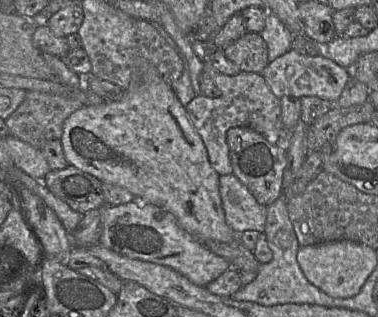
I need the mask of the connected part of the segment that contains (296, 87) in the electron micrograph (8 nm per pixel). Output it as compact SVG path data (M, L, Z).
M293 49L269 62L261 73L272 93L279 99L282 96L294 96L298 99L304 96L316 96L331 104L336 104L350 79L346 68L339 66L323 54L308 56Z

